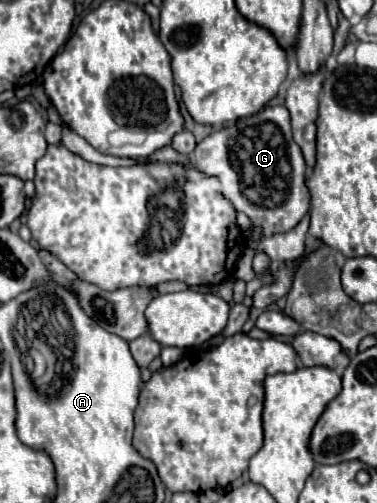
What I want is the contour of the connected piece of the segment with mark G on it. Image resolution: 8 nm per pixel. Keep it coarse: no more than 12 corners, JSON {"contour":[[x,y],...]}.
{"contour":[[286,107],[210,133],[194,165],[264,237],[310,209]]}

